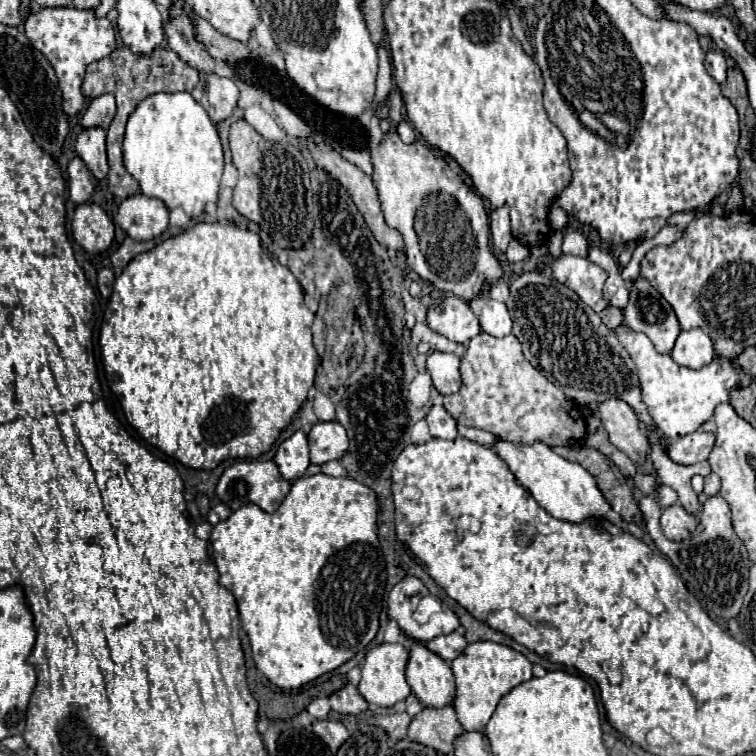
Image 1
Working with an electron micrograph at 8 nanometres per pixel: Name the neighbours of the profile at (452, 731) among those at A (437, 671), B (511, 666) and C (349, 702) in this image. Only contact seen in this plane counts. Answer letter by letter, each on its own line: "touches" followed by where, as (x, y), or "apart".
A: touches (438, 708)
B: touches (457, 718)
C: apart

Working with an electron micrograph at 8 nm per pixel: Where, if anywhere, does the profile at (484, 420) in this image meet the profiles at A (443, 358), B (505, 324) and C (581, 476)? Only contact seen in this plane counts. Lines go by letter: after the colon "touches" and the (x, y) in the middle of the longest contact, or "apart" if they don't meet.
A: touches (460, 380)
B: touches (494, 335)
C: touches (525, 442)

